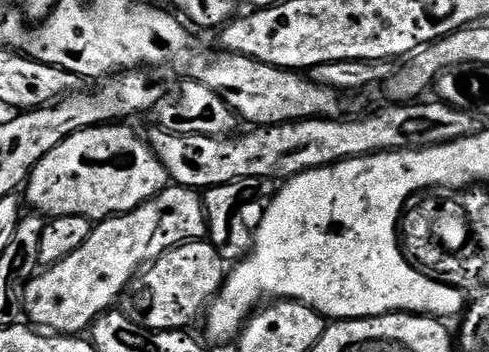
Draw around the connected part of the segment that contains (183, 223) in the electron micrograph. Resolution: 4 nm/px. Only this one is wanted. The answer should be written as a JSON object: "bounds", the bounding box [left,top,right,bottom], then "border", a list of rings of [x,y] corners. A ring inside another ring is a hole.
{"bounds":[22,185,207,336],"border":[[[168,185],[156,198],[150,198],[145,204],[133,208],[133,212],[114,214],[91,227],[89,240],[77,248],[77,252],[69,252],[65,260],[46,267],[36,273],[23,289],[22,313],[27,314],[26,321],[32,327],[55,336],[79,336],[90,331],[99,315],[107,313],[122,299],[124,290],[148,264],[155,262],[174,246],[192,240],[207,238],[207,213],[203,211],[203,199],[200,191],[190,190],[184,186]]]}

